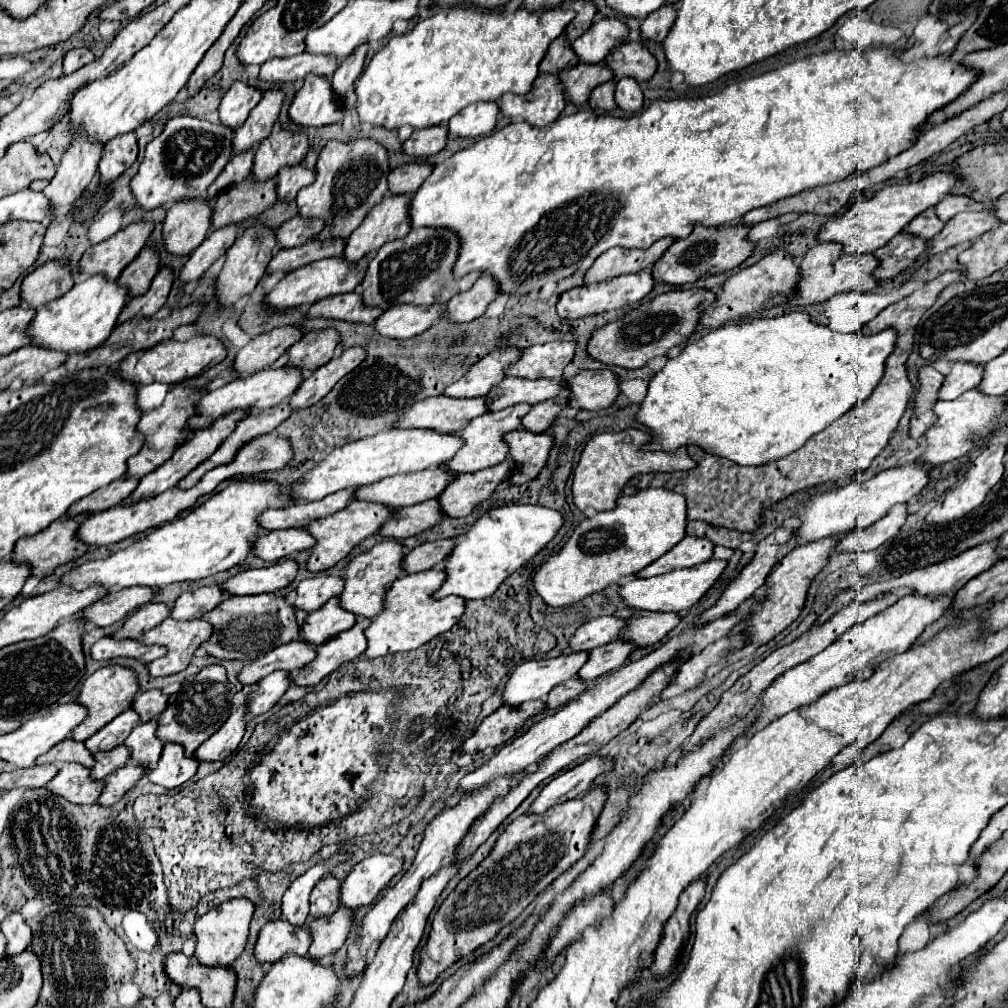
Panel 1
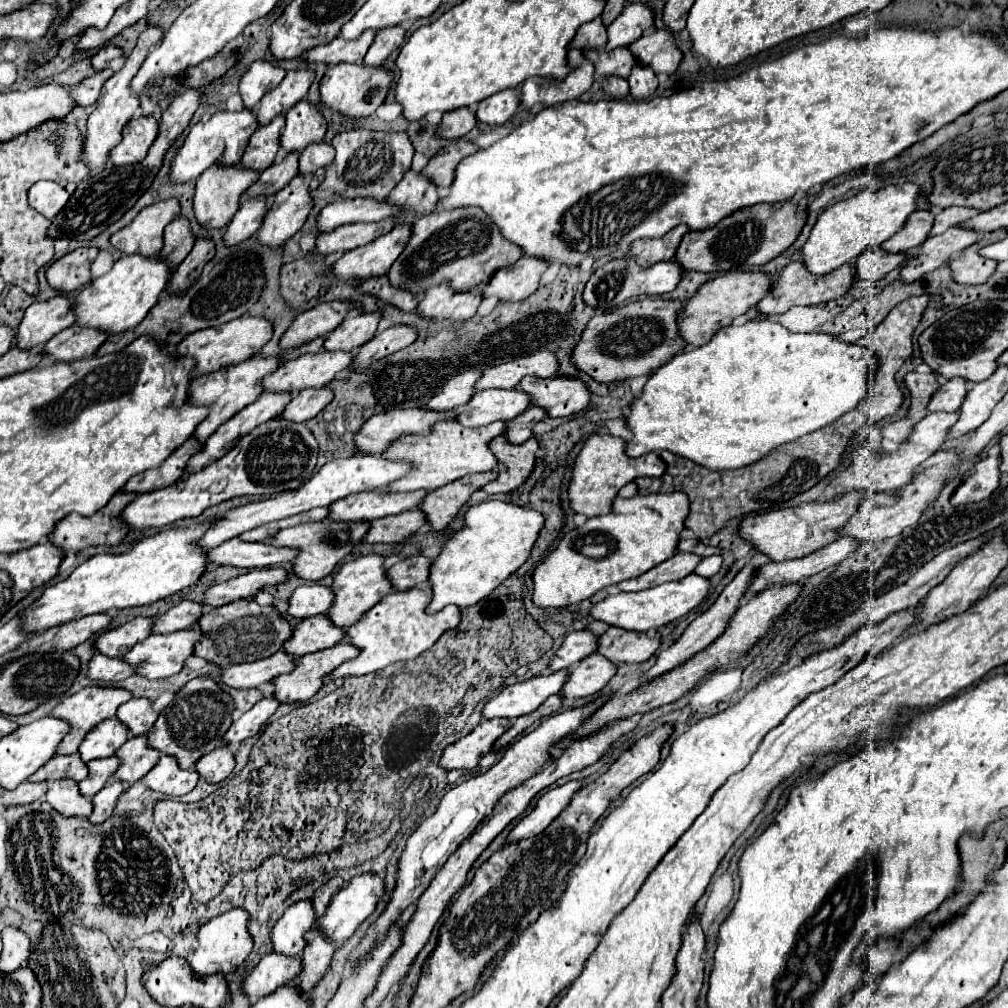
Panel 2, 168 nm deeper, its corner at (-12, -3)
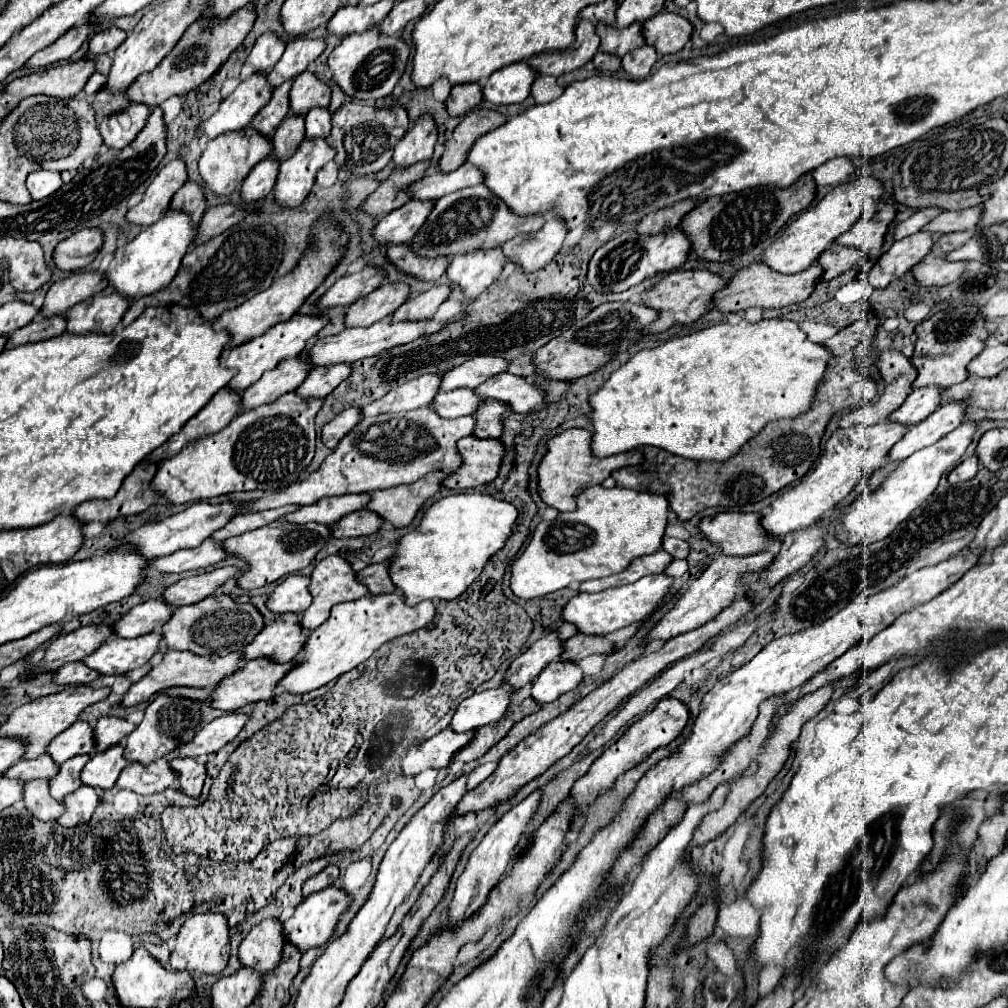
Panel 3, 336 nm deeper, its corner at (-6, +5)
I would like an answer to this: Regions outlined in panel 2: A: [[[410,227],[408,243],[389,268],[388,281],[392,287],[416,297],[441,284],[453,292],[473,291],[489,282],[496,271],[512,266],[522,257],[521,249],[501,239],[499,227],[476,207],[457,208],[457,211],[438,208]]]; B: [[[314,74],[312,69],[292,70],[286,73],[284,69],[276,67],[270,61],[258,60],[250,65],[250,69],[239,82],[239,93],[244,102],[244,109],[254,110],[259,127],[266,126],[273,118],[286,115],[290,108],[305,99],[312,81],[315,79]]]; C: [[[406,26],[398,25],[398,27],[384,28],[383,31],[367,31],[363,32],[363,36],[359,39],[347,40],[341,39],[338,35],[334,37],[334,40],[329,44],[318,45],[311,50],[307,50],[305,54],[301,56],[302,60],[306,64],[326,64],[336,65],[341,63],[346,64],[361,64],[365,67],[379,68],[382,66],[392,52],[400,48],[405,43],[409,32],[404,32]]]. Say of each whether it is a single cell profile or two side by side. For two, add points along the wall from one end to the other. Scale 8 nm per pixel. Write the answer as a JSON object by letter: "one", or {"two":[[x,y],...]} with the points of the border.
{"A":"one","B":{"two":[[286,73],[279,84],[259,101],[255,109]]},"C":{"two":[[377,31],[373,35],[373,39],[360,61],[361,63]]}}

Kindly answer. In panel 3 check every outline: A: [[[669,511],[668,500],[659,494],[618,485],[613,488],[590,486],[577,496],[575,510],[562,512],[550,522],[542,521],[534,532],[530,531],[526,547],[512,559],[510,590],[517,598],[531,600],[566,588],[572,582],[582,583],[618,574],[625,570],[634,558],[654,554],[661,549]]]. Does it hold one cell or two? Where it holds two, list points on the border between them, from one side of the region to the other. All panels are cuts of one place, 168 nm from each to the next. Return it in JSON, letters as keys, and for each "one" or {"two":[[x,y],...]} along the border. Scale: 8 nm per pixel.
{"A":"one"}

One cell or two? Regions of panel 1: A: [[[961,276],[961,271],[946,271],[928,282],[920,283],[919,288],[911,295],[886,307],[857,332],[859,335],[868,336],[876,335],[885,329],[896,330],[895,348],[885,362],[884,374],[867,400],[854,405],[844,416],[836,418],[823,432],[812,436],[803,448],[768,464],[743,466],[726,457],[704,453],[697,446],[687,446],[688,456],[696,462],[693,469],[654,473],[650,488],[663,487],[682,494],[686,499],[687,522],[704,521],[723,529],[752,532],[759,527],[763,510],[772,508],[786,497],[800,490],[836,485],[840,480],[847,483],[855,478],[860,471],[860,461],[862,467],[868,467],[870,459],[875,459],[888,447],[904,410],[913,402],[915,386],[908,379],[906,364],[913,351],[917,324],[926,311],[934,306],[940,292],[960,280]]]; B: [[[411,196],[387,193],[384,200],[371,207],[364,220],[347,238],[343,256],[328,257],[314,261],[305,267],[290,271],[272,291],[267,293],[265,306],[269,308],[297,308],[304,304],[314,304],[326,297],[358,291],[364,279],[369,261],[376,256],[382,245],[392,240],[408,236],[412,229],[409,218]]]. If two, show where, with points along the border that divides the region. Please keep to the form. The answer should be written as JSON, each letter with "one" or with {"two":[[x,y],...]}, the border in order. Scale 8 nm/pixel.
{"A":"one","B":{"two":[[375,252],[372,251],[355,261],[349,261],[342,256]]}}

